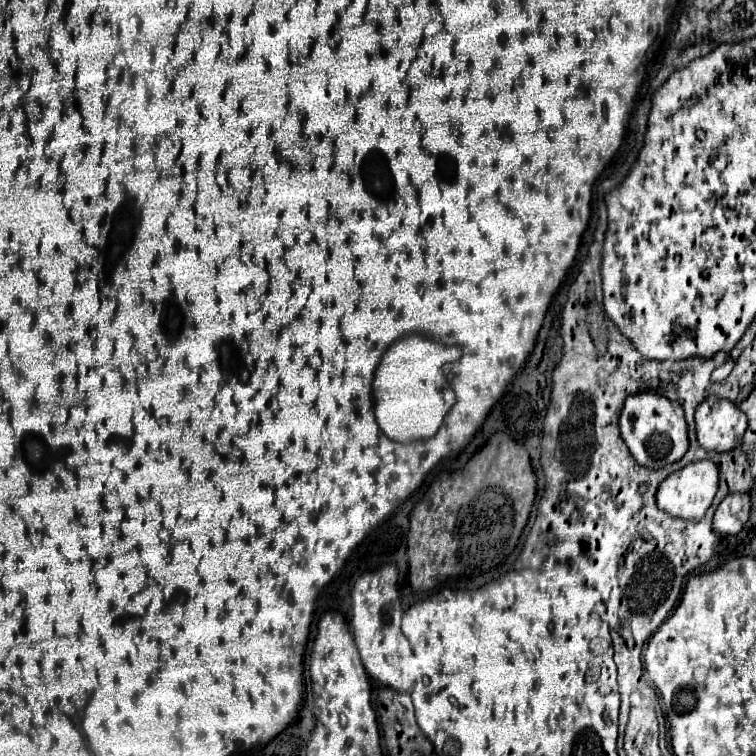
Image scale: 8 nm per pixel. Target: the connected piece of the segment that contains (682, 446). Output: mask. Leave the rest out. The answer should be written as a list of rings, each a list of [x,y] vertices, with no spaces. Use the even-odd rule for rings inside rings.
[[[650,392],[650,394],[628,396],[620,412],[620,430],[622,430],[622,440],[630,448],[630,454],[634,456],[634,460],[648,470],[674,464],[688,450],[684,410],[680,408],[680,404],[668,400],[662,394]]]

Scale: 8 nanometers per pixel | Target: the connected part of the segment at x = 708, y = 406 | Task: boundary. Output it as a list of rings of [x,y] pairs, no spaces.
[[[710,396],[696,410],[696,436],[706,452],[726,454],[740,446],[746,432],[746,416],[736,404]]]

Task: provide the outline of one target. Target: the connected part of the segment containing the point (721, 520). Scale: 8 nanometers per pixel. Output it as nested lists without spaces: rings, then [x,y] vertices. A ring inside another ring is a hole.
[[[728,494],[716,514],[714,514],[714,530],[720,536],[734,536],[742,530],[748,520],[750,498],[748,494]]]

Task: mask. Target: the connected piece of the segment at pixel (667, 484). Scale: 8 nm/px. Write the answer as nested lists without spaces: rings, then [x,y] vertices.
[[[698,460],[692,462],[684,468],[680,468],[678,472],[670,474],[656,492],[656,504],[662,512],[670,514],[672,518],[680,518],[680,520],[692,520],[692,522],[700,522],[706,514],[706,510],[710,508],[714,494],[718,490],[718,468],[716,464],[712,464],[710,460]]]

